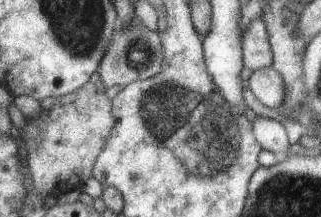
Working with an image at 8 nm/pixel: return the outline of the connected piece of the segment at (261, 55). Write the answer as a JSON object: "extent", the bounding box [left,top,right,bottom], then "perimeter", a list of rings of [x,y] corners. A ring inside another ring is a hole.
{"extent":[241,17,272,71],"perimeter":[[[260,17],[250,21],[241,34],[241,57],[243,66],[251,71],[270,67],[272,64],[267,32]]]}

